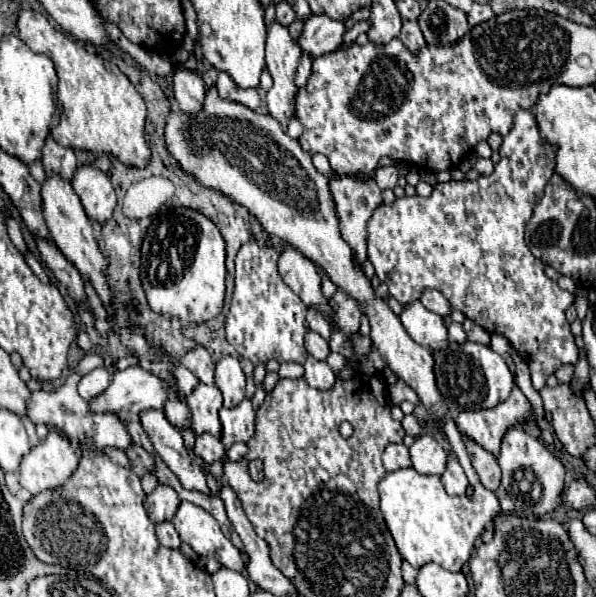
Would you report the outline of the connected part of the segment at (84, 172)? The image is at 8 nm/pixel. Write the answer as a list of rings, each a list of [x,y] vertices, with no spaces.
[[[85,164],[75,172],[71,186],[75,194],[81,198],[89,220],[103,226],[111,218],[113,208],[117,204],[115,190],[109,176],[93,168],[91,164]]]

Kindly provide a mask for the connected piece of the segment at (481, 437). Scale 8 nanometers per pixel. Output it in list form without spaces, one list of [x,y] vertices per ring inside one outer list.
[[[517,382],[513,388],[513,396],[489,410],[475,410],[475,412],[461,412],[455,418],[459,432],[477,444],[481,444],[491,454],[499,456],[501,440],[509,428],[515,424],[527,422],[531,414],[531,404],[519,390]]]

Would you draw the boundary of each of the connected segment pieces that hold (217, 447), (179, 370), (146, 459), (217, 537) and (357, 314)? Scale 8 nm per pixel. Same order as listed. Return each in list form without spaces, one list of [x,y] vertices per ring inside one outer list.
[[[209,434],[197,436],[197,440],[195,440],[195,454],[199,458],[203,458],[207,464],[227,458],[223,442],[219,438],[215,438],[215,436],[209,436]]]
[[[181,364],[175,366],[173,374],[175,374],[175,378],[177,378],[177,388],[179,388],[179,392],[181,392],[183,396],[189,396],[189,392],[193,392],[193,388],[199,384],[199,378],[197,378],[189,368],[185,368],[185,366],[181,366]]]
[[[129,444],[125,448],[125,454],[129,458],[131,470],[141,478],[145,472],[153,472],[155,470],[155,456],[151,452],[147,452],[143,446],[139,444]]]
[[[181,502],[171,522],[177,528],[181,540],[187,542],[199,556],[205,558],[213,556],[221,562],[221,566],[235,572],[245,570],[241,552],[221,532],[219,522],[201,506],[195,506],[191,502]]]
[[[337,290],[337,294],[329,300],[333,312],[335,312],[335,320],[341,328],[341,332],[359,332],[359,324],[361,324],[361,310],[357,308],[357,302],[351,296],[345,296],[345,292]]]

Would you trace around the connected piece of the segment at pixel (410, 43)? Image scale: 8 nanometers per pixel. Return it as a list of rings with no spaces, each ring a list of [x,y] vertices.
[[[409,20],[403,22],[401,40],[409,48],[409,52],[413,52],[413,54],[417,54],[425,46],[425,40],[421,36],[421,30],[417,28],[417,22],[409,22]]]

